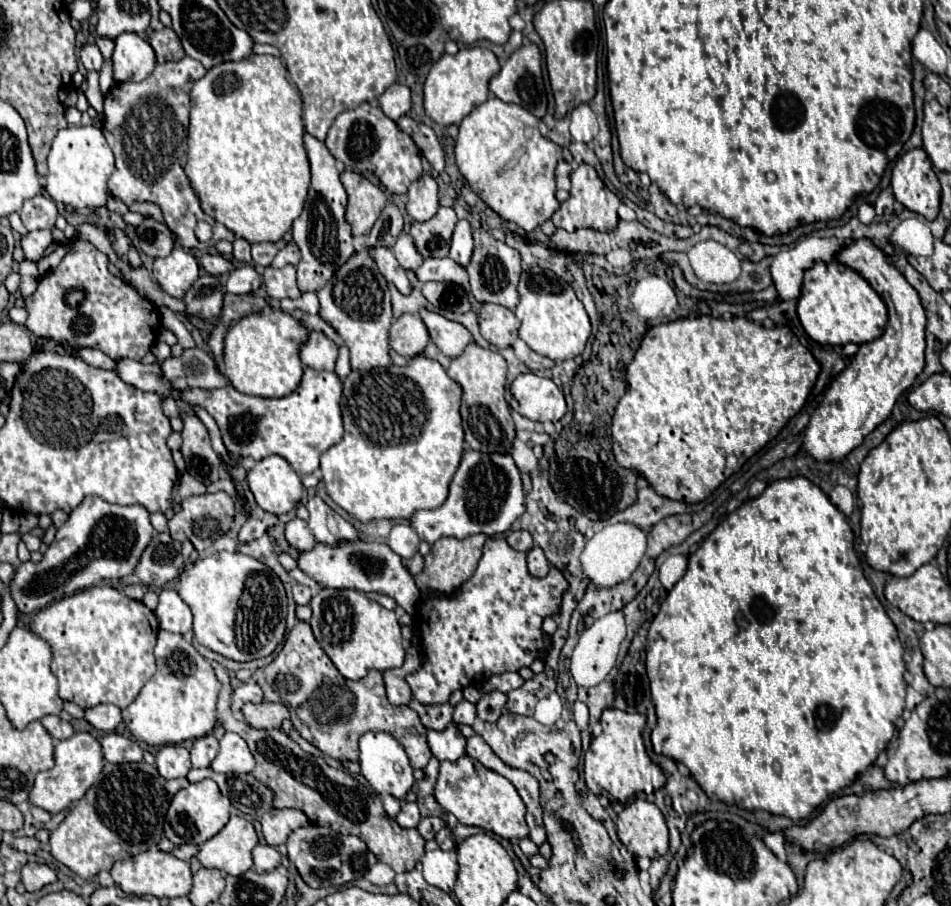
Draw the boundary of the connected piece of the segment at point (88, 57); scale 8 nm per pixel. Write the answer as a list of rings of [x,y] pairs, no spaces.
[[[86,44],[86,46],[82,48],[80,60],[82,60],[82,64],[84,64],[86,70],[96,70],[96,72],[100,70],[100,66],[102,66],[102,62],[104,62],[98,46],[92,46],[92,44]]]

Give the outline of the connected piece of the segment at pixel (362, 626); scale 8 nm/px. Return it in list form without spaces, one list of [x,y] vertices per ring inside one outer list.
[[[322,588],[314,594],[312,602],[312,618],[310,626],[312,632],[340,670],[340,674],[348,680],[360,680],[370,670],[390,670],[400,668],[404,662],[404,646],[402,646],[402,632],[398,626],[398,618],[394,610],[386,610],[374,600],[368,600],[358,590],[334,590]]]

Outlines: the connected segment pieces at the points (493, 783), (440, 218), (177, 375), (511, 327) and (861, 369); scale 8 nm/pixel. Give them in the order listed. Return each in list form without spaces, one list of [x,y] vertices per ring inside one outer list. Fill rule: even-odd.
[[[462,756],[456,762],[440,762],[440,776],[436,782],[434,796],[446,812],[458,818],[460,824],[484,828],[504,840],[520,840],[528,836],[528,826],[524,820],[526,808],[514,784],[504,776],[484,768],[478,760],[470,756]]]
[[[438,208],[434,218],[412,224],[412,238],[420,254],[424,258],[448,256],[450,238],[452,238],[456,222],[458,218],[452,208]]]
[[[202,348],[184,350],[178,358],[168,358],[162,364],[164,376],[172,380],[178,390],[186,388],[222,388],[228,384],[228,378],[216,370],[214,358]]]
[[[482,304],[480,308],[480,334],[496,348],[508,348],[518,338],[520,322],[514,312],[498,304]]]
[[[866,238],[854,240],[850,244],[844,244],[838,252],[836,252],[836,260],[850,266],[852,270],[856,270],[858,274],[862,274],[870,286],[884,298],[886,306],[888,306],[888,324],[884,328],[884,334],[872,342],[860,344],[858,354],[852,358],[854,362],[850,362],[846,366],[846,370],[842,370],[830,384],[830,388],[824,392],[822,400],[818,402],[816,410],[810,416],[810,422],[804,430],[802,436],[802,452],[806,452],[812,460],[816,462],[844,462],[844,458],[858,448],[864,438],[876,428],[880,426],[884,420],[888,420],[892,416],[892,408],[896,404],[896,400],[900,398],[900,394],[904,390],[908,390],[916,376],[922,372],[924,368],[924,328],[926,328],[926,316],[924,316],[924,308],[920,304],[920,296],[918,292],[908,284],[908,280],[904,278],[904,274],[900,270],[896,270],[896,266],[886,258],[886,254],[872,244]]]

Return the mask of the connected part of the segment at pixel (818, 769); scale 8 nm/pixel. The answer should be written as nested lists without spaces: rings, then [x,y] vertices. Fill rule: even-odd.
[[[788,478],[788,480],[776,480],[772,484],[768,484],[768,488],[762,492],[762,496],[750,500],[750,502],[744,502],[738,510],[734,510],[732,514],[728,514],[728,518],[724,522],[718,524],[718,528],[698,546],[698,550],[690,556],[690,562],[688,562],[688,570],[686,574],[674,584],[674,588],[668,592],[666,600],[662,602],[656,618],[652,620],[650,624],[650,630],[648,630],[648,644],[646,644],[646,670],[648,670],[648,678],[650,678],[650,692],[652,692],[652,702],[654,702],[654,708],[656,708],[656,718],[658,718],[658,724],[656,728],[652,730],[652,748],[656,754],[664,754],[668,758],[672,758],[674,762],[682,762],[690,774],[694,776],[694,780],[700,784],[700,788],[708,794],[710,800],[720,800],[724,804],[734,804],[738,808],[744,808],[744,810],[766,810],[770,814],[780,814],[780,816],[786,816],[790,820],[802,820],[802,818],[808,818],[828,796],[832,796],[834,792],[850,786],[858,774],[862,774],[870,764],[874,764],[876,756],[886,748],[886,744],[890,742],[890,738],[894,736],[894,728],[896,728],[896,722],[902,718],[902,712],[904,712],[904,698],[906,698],[906,680],[904,680],[904,672],[906,672],[906,664],[902,660],[902,654],[904,654],[904,648],[898,640],[898,632],[896,632],[896,626],[892,624],[892,620],[888,618],[884,606],[880,604],[880,600],[876,598],[870,582],[864,578],[862,574],[862,568],[858,564],[858,558],[856,558],[856,552],[854,552],[854,534],[852,534],[852,528],[846,520],[846,516],[828,500],[828,496],[816,486],[812,484],[808,478]]]

